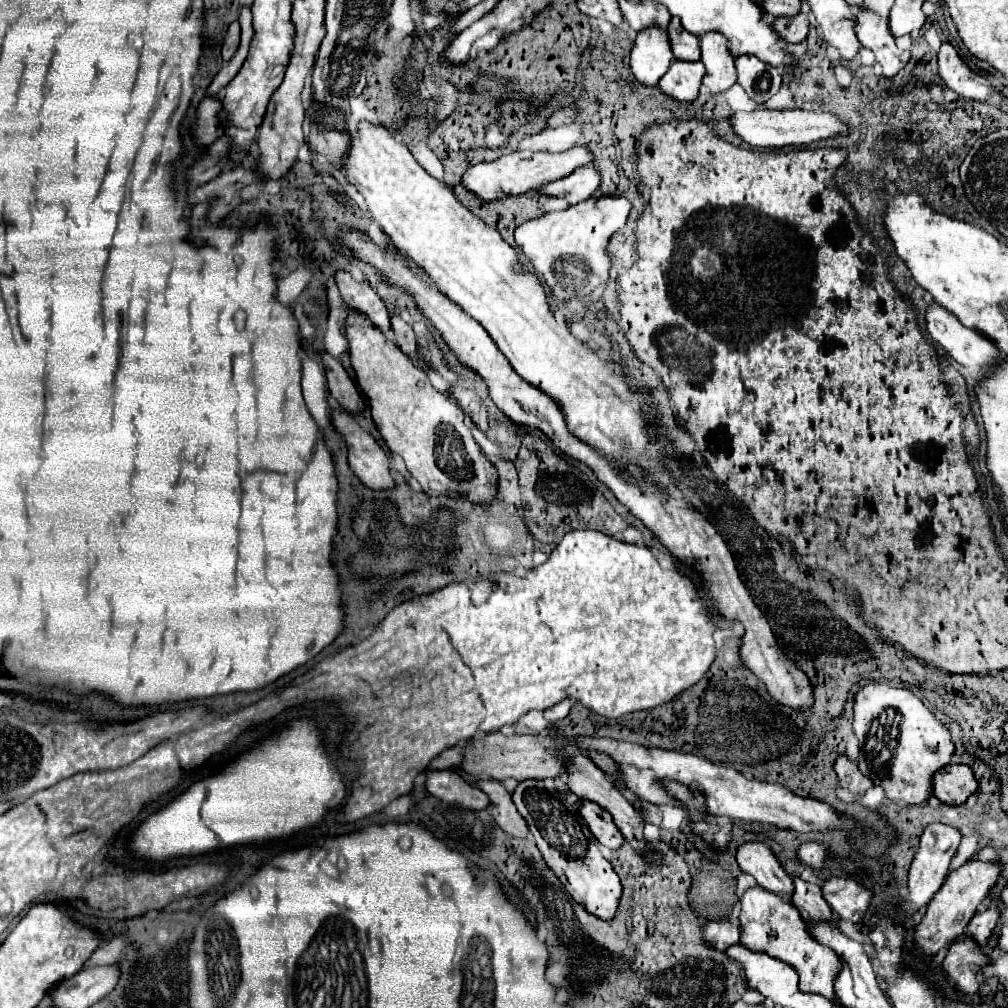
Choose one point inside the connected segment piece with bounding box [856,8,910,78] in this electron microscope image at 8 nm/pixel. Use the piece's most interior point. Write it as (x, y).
(872, 30)

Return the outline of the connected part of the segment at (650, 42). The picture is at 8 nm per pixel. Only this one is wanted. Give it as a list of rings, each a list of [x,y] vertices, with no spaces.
[[[646,28],[636,36],[630,68],[638,82],[656,86],[672,64],[672,52],[668,52],[668,36],[660,28]]]

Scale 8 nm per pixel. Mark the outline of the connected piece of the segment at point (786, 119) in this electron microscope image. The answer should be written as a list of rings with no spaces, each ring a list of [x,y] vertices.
[[[760,108],[754,112],[732,112],[728,118],[734,134],[738,134],[744,142],[758,146],[758,148],[782,148],[782,146],[802,146],[818,140],[828,140],[836,136],[846,136],[850,134],[850,128],[834,114],[816,114],[816,112],[806,112],[802,108],[794,110],[768,110]]]

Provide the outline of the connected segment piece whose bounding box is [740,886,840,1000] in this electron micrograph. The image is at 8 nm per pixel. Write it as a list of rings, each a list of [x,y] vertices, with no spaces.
[[[762,886],[748,888],[742,898],[742,912],[740,912],[740,924],[742,924],[742,936],[740,944],[748,946],[750,950],[768,952],[770,956],[784,960],[786,964],[794,966],[800,974],[800,986],[804,992],[816,992],[826,998],[834,998],[834,978],[840,970],[840,958],[826,946],[818,944],[808,930],[804,928],[804,920],[796,912],[790,900],[784,900],[778,894],[772,894],[764,890]]]

